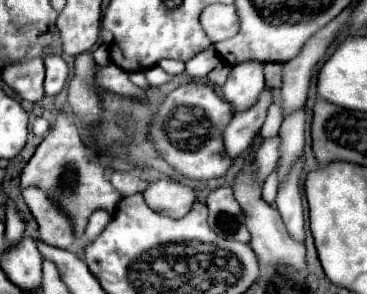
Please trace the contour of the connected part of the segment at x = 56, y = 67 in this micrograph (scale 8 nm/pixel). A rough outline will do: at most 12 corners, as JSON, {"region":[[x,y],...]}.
{"region":[[45,58],[45,96],[67,82],[63,58]]}

